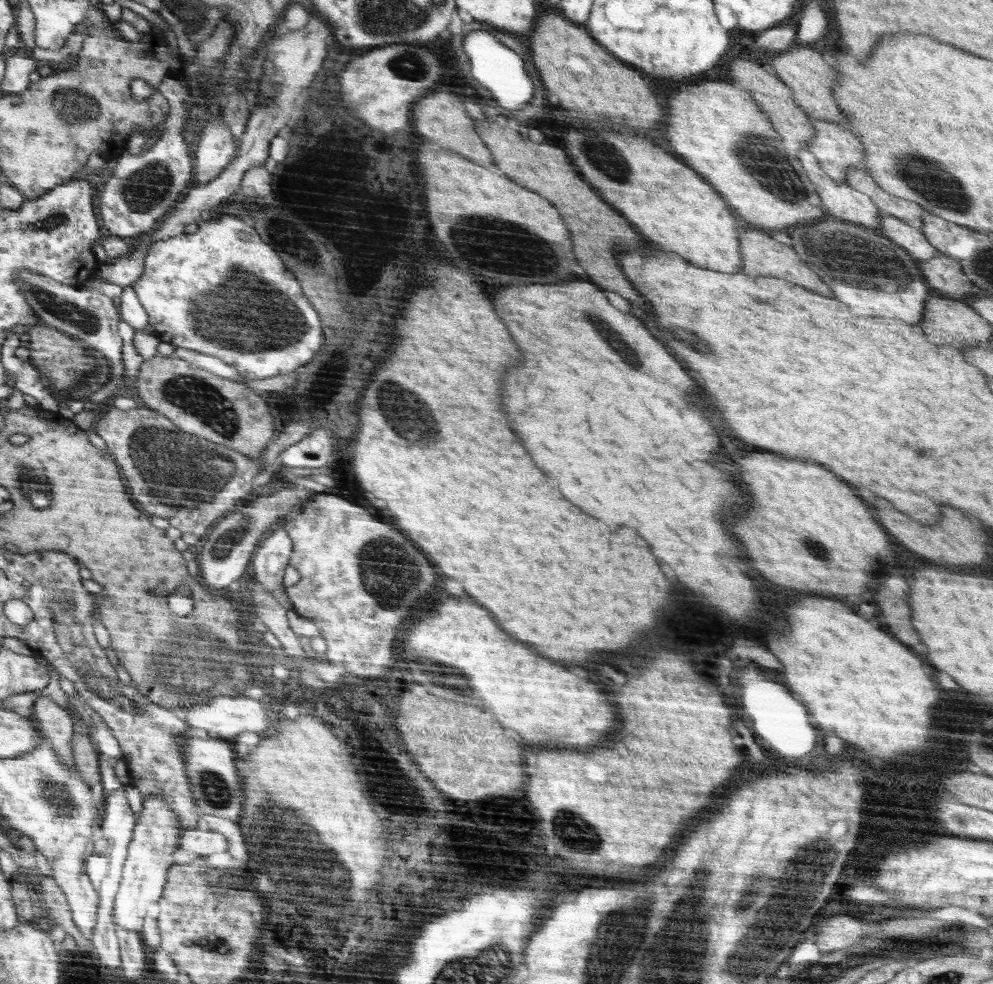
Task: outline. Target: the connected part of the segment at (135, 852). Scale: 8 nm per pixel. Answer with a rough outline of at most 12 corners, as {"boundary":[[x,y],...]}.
{"boundary":[[143,800],[128,846],[114,926],[140,930],[174,864],[179,816]]}

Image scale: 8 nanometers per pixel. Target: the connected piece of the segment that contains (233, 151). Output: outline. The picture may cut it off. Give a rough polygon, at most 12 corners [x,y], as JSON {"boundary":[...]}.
{"boundary":[[220,114],[210,115],[194,155],[195,180],[213,181],[238,153]]}

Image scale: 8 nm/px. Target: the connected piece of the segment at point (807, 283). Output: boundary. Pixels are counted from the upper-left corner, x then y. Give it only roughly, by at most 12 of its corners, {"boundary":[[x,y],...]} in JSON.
{"boundary":[[758,228],[738,232],[742,272],[816,294],[832,290],[796,252]]}

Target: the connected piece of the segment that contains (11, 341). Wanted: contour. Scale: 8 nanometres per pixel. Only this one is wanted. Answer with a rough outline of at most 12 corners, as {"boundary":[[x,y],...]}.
{"boundary":[[6,335],[1,363],[11,386],[36,399],[42,412],[57,412],[57,398],[44,388],[29,361],[14,355],[20,339]]}

